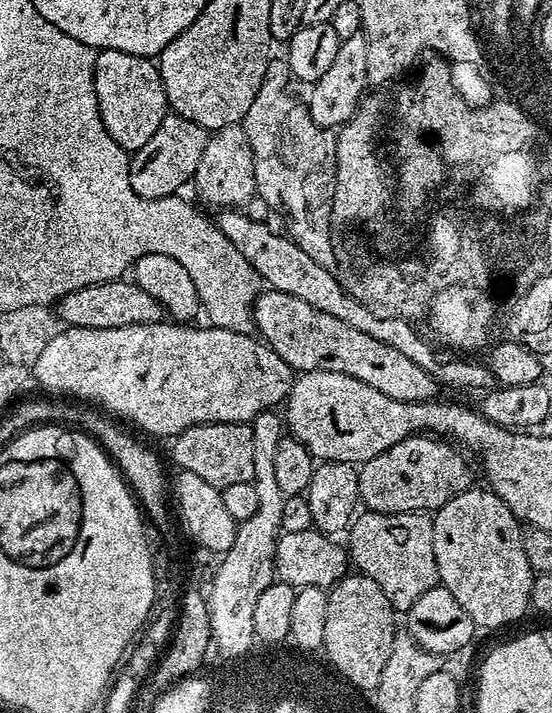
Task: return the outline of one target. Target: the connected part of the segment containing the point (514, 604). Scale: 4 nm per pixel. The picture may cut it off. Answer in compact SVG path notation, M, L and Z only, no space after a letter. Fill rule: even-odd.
M469 487L466 492L459 492L457 496L450 502L446 502L441 508L437 508L432 516L432 529L434 530L434 558L438 562L438 574L440 575L440 584L446 590L450 590L450 594L454 594L454 598L458 601L458 606L462 606L462 610L466 610L466 614L470 614L470 618L475 622L477 629L484 628L504 628L507 624L512 624L515 620L520 620L524 615L530 612L530 590L532 589L532 577L534 575L530 562L526 562L526 550L522 550L522 531L521 521L516 519L516 515L506 506L506 502L502 502L502 498L498 498L490 490L483 487Z

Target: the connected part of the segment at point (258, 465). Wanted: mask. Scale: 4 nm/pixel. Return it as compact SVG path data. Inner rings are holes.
M279 411L259 412L250 422L254 434L254 478L252 485L258 494L258 510L250 518L239 521L236 526L234 546L223 553L216 573L207 589L210 626L215 651L236 660L257 643L254 634L254 605L258 594L274 582L276 576L276 543L282 526L282 502L284 495L274 479L274 458L278 455L278 442L286 432L286 424Z

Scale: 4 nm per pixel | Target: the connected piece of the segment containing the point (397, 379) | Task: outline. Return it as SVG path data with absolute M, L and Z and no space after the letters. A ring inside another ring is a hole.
M271 290L255 297L252 305L254 328L268 347L273 348L284 361L297 373L301 372L333 372L334 374L350 374L350 378L358 378L366 382L366 386L374 386L374 390L386 394L386 398L394 398L406 402L431 400L437 395L438 385L422 366L410 362L399 350L393 350L378 342L378 338L370 338L370 334L362 334L362 330L354 330L354 326L346 326L346 322L338 322L338 318L330 318L330 314L322 314L322 310L314 310L310 302L302 302L302 298L294 298L294 294L282 294Z

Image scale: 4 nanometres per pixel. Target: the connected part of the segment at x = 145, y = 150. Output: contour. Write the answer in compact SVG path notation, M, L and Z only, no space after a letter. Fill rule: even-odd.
M175 114L165 116L162 126L154 130L150 142L131 153L128 169L134 194L147 200L161 200L177 195L181 191L180 187L195 177L198 161L202 159L202 150L206 150L209 135L209 129L198 126L198 122L190 122L190 118L182 118Z

